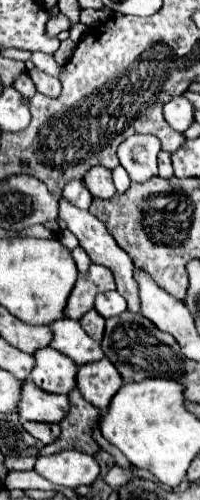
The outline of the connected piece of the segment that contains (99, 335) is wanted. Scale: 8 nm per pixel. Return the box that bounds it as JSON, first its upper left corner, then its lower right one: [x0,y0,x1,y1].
[79,309,105,341]

